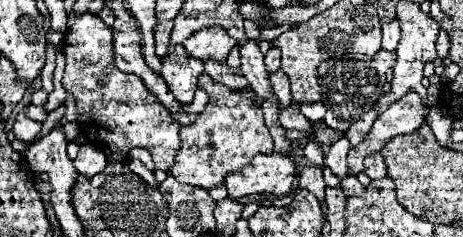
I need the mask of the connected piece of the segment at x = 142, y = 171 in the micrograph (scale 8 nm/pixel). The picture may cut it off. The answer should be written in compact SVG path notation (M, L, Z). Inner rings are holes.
M130 159L128 161L128 167L130 167L130 171L132 173L136 173L138 177L142 177L148 185L152 185L152 187L158 187L158 183L156 183L156 177L154 177L154 173L142 163L142 161L138 161L138 159Z

